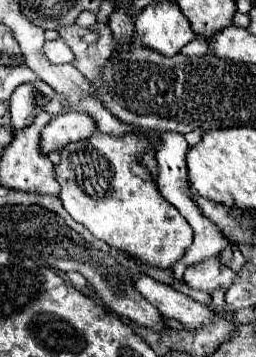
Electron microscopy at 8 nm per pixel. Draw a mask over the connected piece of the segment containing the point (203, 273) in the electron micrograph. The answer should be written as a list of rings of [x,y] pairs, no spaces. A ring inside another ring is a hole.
[[[215,255],[205,261],[189,265],[183,279],[187,279],[187,285],[193,289],[213,293],[213,289],[217,287],[229,289],[235,279],[235,273],[219,261],[219,255]]]

